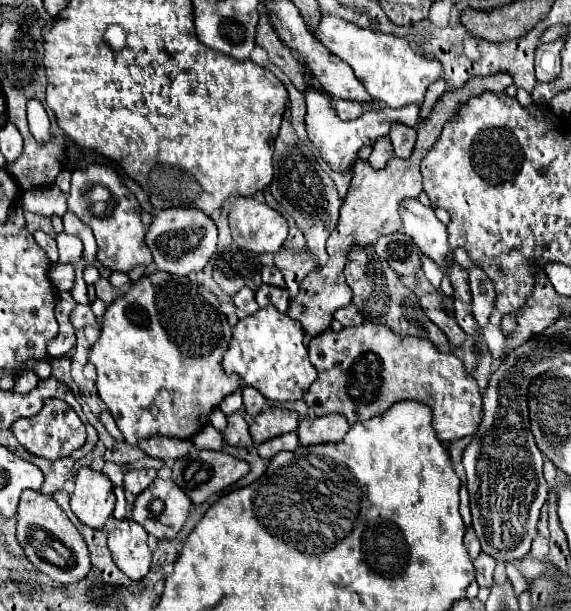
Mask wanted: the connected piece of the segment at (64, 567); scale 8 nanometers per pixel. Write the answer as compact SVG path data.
M24 490L22 498L20 498L16 520L18 520L18 542L24 548L24 554L48 578L52 578L58 584L72 584L72 582L82 580L90 572L90 554L88 554L88 548L86 548L86 542L84 542L82 534L74 528L70 518L64 514L64 510L56 504L56 500L52 496L44 496L38 490Z

